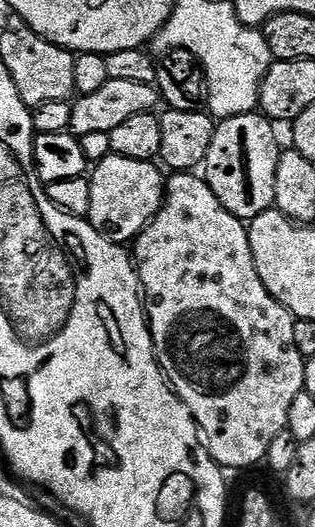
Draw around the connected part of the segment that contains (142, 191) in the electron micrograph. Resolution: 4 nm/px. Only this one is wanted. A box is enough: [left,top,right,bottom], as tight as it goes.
[87,153,166,244]

